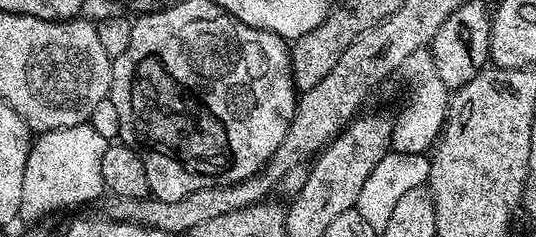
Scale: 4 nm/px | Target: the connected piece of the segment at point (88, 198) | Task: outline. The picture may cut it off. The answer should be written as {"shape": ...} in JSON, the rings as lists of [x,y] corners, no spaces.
{"shape":[[[90,122],[38,132],[32,138],[29,157],[25,161],[25,181],[21,185],[18,218],[39,221],[42,215],[61,207],[79,207],[82,203],[93,202],[95,198],[98,200],[105,191],[101,161],[108,146],[109,141],[101,137]]]}

